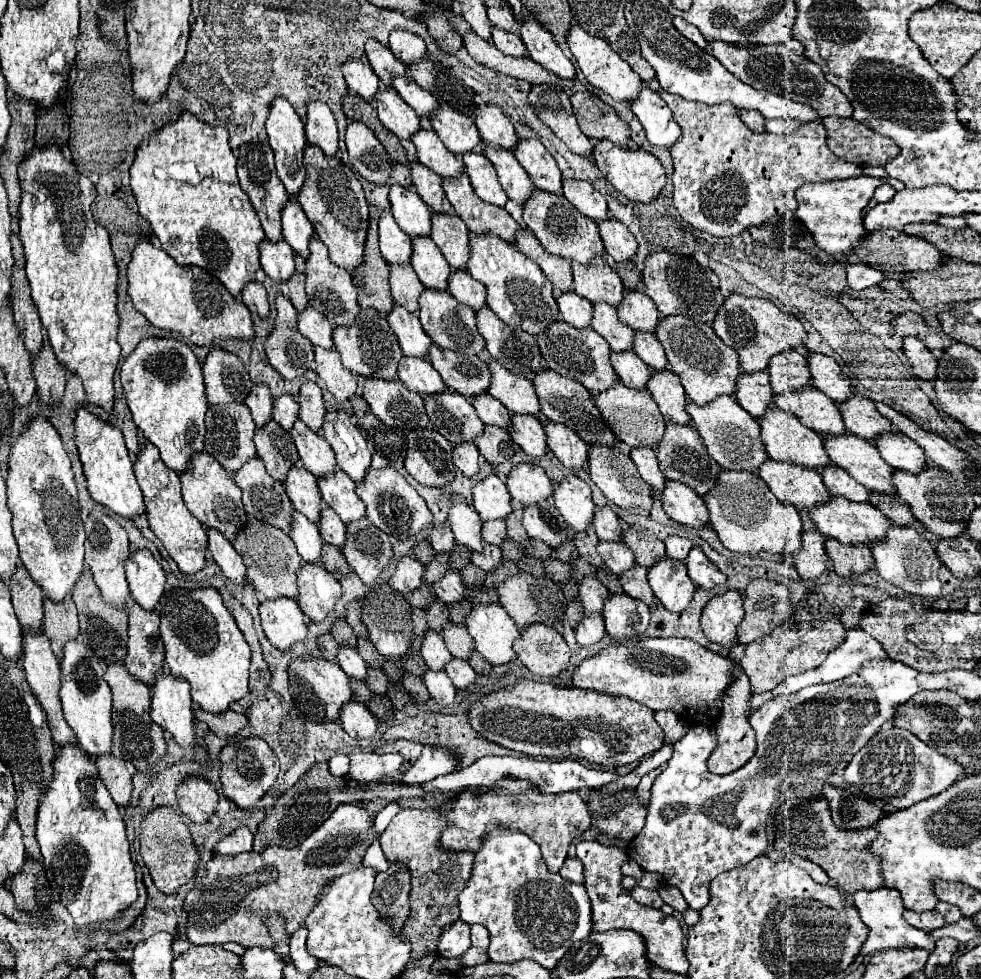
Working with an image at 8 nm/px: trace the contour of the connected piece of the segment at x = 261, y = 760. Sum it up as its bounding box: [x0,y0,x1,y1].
[220,738,280,810]

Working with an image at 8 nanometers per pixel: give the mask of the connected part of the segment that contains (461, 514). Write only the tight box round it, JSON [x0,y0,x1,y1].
[448,504,484,552]

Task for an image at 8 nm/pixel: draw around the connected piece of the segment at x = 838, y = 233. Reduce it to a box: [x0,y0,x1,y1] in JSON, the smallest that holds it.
[795,176,905,256]

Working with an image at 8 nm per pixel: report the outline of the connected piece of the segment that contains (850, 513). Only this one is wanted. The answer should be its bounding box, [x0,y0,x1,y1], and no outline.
[808,496,892,544]

